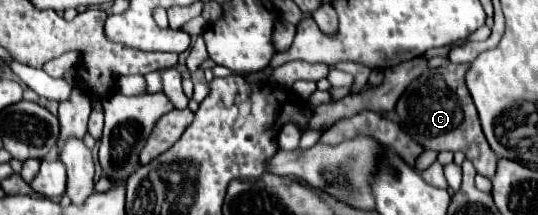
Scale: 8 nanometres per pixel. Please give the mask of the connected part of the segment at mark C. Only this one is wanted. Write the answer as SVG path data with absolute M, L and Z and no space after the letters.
M449 63L445 67L429 69L417 77L395 105L395 113L405 133L425 151L463 151L475 165L477 173L493 177L497 169L497 155L489 147L477 117L477 109L465 89L465 69L469 65Z

